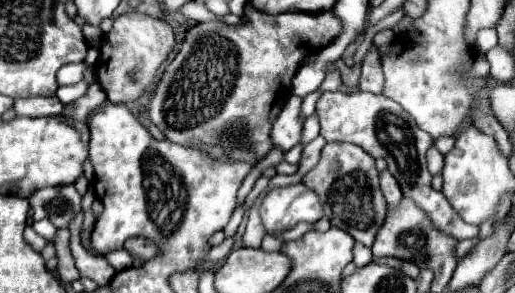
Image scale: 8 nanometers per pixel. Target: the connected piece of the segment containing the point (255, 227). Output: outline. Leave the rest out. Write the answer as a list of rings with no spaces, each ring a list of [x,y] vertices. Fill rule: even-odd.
[[[256,206],[252,208],[250,216],[248,216],[248,224],[246,224],[246,232],[242,236],[240,248],[260,248],[260,242],[264,238],[264,226],[260,222],[260,216],[256,214]]]

